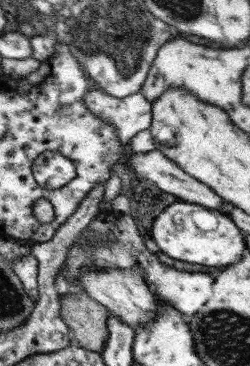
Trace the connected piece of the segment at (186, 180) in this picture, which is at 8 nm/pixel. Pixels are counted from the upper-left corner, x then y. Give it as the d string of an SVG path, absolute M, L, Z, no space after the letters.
M157 149L145 154L131 152L127 163L136 176L151 180L163 192L173 194L180 200L222 212L229 207L217 191L187 174Z

